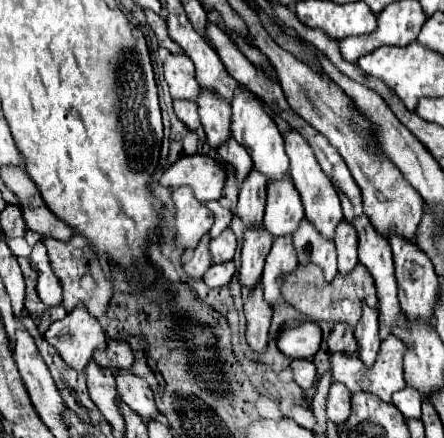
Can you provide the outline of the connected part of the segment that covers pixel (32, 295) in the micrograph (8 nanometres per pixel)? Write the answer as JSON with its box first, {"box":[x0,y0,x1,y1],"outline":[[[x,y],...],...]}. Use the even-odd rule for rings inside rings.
{"box":[18,257,66,333],"outline":[[[18,257],[18,263],[22,267],[24,281],[26,281],[26,301],[24,301],[24,307],[26,307],[28,315],[32,317],[32,321],[38,325],[40,333],[44,333],[48,329],[48,325],[54,323],[56,319],[62,319],[66,315],[66,311],[62,309],[62,305],[58,305],[58,307],[42,305],[40,297],[36,295],[36,273],[34,273],[34,269],[30,265],[30,259],[28,257]]]}

